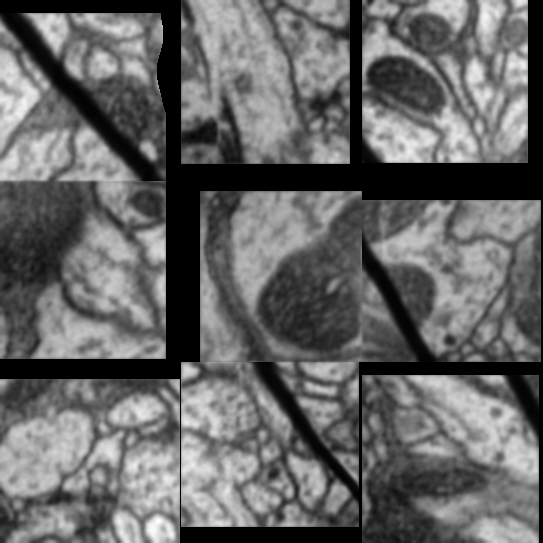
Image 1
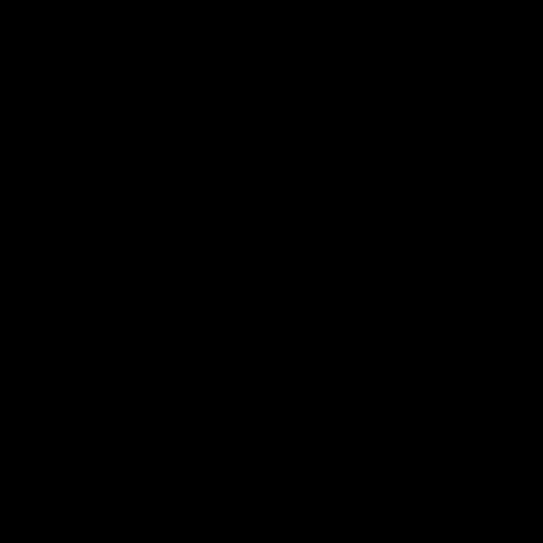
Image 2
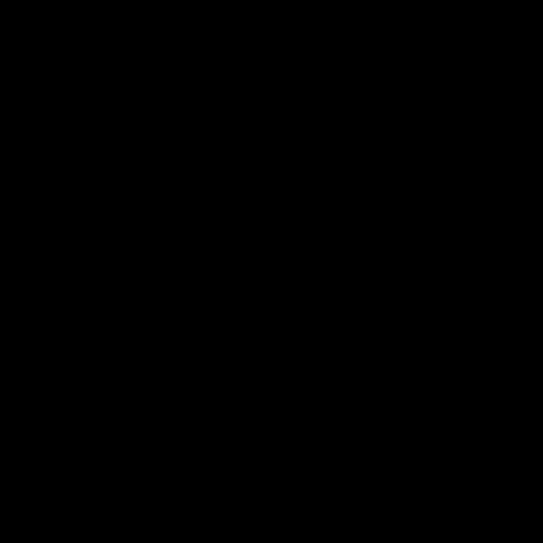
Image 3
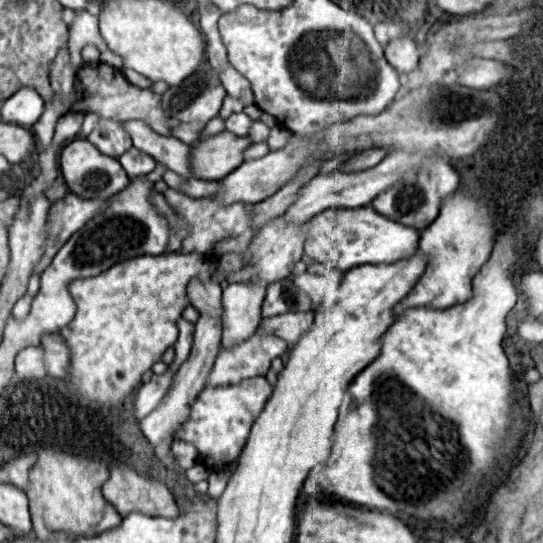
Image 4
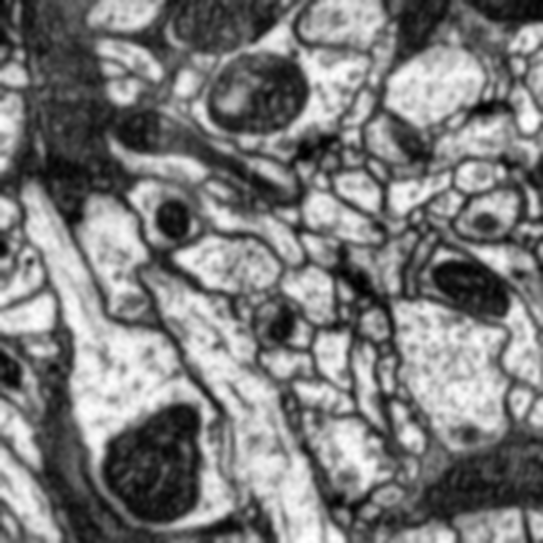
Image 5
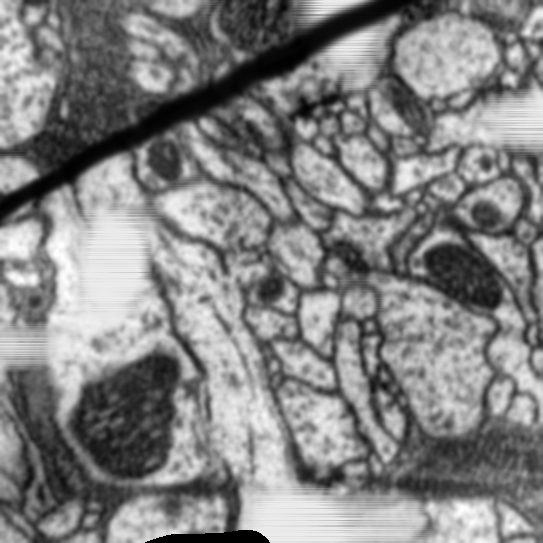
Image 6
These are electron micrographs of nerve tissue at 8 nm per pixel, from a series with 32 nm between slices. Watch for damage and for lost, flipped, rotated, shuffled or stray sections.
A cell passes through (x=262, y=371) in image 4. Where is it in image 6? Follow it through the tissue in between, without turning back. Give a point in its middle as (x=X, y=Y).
(x=298, y=360)

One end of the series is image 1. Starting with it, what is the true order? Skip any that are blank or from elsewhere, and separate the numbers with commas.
1, 4, 6, 5

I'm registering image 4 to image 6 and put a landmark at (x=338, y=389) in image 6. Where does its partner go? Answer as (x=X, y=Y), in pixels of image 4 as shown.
(x=211, y=378)

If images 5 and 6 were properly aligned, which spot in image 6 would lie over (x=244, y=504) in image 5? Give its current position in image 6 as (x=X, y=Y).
(x=215, y=466)

